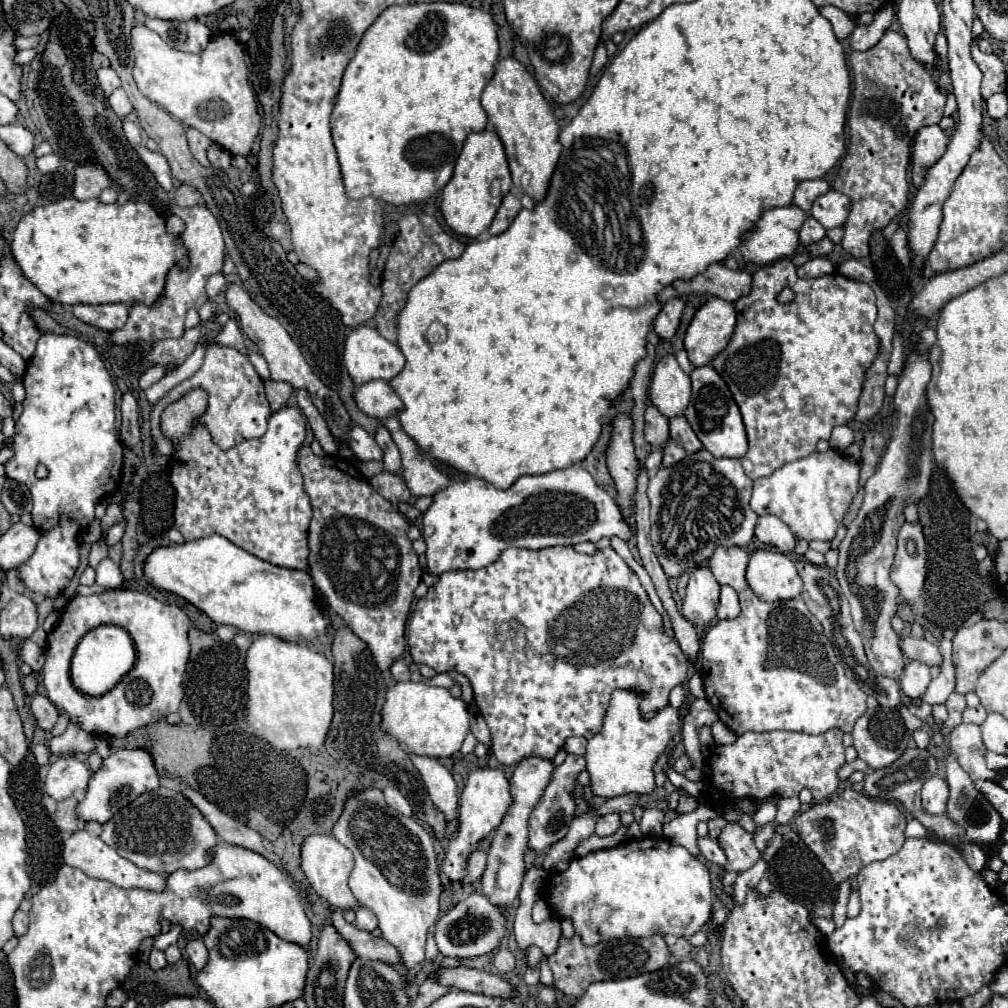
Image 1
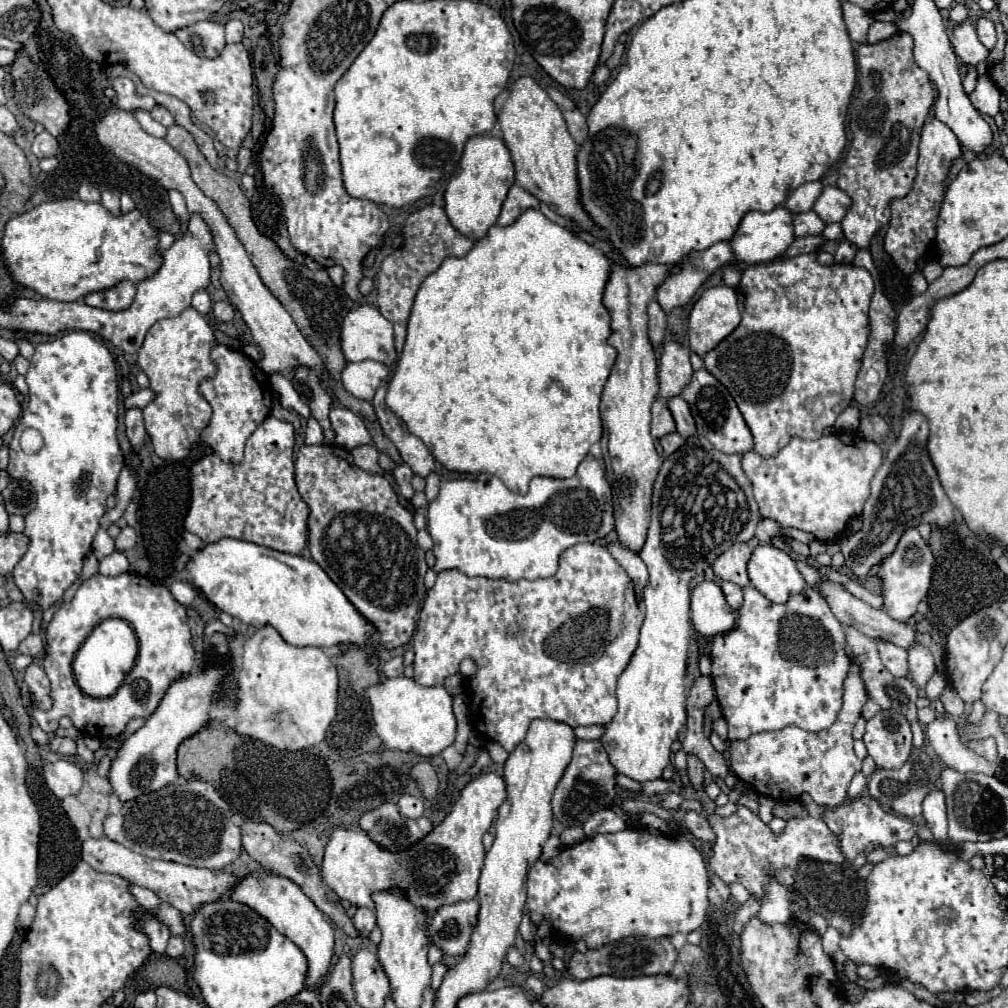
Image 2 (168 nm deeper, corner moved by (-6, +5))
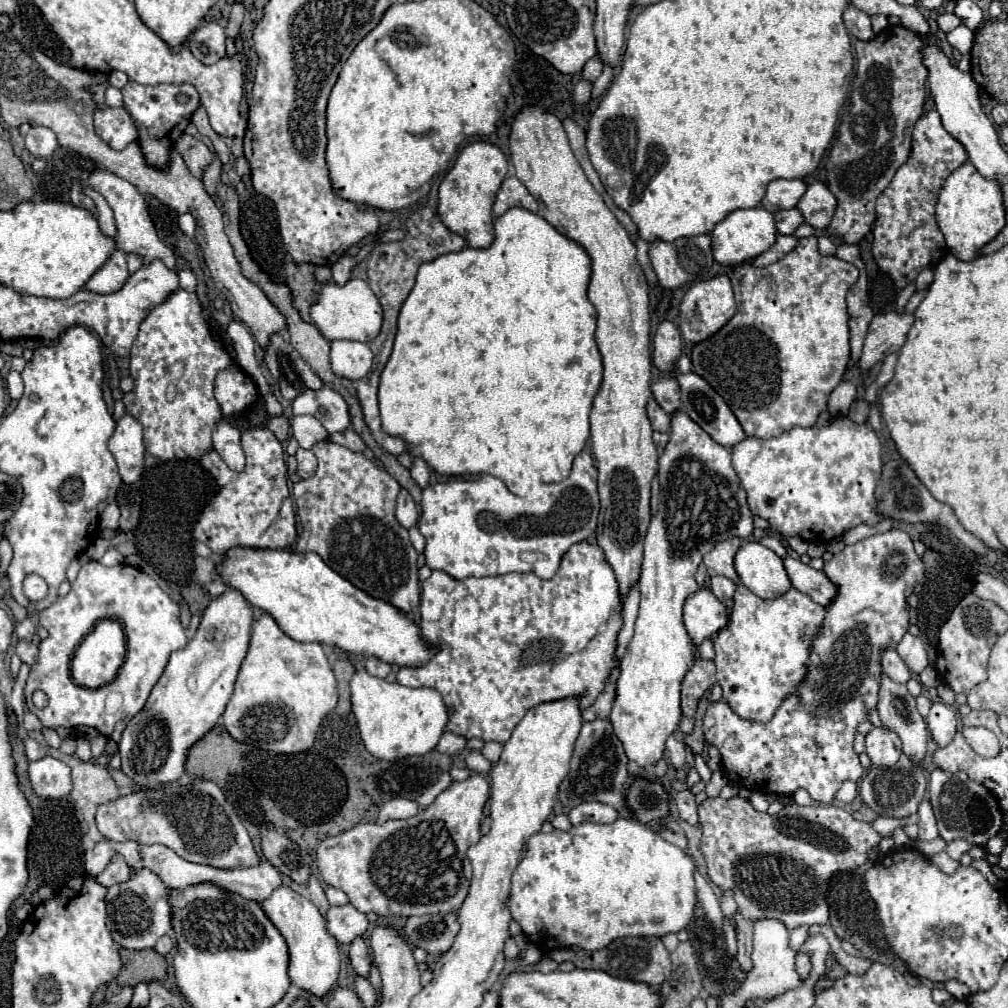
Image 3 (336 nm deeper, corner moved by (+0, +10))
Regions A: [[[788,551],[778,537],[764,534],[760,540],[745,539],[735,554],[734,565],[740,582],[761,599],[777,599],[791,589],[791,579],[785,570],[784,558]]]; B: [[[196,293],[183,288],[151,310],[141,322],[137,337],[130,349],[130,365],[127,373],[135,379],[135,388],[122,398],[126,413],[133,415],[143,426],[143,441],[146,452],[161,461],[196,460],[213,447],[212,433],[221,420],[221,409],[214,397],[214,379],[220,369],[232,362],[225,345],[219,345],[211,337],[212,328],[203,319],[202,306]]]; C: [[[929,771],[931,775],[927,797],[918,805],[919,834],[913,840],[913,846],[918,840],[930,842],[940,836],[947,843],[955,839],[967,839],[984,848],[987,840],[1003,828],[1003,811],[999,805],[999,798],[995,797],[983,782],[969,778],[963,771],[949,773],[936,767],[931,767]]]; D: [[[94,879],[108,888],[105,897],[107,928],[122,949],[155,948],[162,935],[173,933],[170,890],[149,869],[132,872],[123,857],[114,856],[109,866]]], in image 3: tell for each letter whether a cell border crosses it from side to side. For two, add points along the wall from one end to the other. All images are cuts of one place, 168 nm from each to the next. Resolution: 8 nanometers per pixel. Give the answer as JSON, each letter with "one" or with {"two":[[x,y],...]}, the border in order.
{"A":{"two":[[759,540],[771,549],[783,559]]},"B":"one","C":{"two":[[927,797],[934,816],[940,835]]},"D":{"two":[[131,871],[126,881],[107,887]]}}

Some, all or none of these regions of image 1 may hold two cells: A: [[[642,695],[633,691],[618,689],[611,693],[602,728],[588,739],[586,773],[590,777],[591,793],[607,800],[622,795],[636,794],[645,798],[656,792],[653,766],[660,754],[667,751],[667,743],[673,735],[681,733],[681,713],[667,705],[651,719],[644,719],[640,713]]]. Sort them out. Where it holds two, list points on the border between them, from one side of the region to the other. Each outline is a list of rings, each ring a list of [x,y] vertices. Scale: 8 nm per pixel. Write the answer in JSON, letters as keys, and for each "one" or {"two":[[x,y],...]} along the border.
{"A":"one"}

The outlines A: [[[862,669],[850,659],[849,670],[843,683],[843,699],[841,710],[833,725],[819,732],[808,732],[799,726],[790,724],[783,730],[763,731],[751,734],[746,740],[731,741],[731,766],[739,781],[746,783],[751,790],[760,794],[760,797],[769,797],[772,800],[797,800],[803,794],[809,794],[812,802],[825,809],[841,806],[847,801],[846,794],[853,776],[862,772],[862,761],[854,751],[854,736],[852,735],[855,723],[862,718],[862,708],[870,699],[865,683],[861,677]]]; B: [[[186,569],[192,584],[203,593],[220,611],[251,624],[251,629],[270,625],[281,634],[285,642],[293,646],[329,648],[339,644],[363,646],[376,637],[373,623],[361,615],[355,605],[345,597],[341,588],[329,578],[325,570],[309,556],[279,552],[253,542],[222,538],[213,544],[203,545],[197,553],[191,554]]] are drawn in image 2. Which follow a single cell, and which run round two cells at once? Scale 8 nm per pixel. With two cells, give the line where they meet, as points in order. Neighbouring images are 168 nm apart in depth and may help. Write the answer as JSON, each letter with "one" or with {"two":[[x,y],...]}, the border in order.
{"A":"one","B":"one"}

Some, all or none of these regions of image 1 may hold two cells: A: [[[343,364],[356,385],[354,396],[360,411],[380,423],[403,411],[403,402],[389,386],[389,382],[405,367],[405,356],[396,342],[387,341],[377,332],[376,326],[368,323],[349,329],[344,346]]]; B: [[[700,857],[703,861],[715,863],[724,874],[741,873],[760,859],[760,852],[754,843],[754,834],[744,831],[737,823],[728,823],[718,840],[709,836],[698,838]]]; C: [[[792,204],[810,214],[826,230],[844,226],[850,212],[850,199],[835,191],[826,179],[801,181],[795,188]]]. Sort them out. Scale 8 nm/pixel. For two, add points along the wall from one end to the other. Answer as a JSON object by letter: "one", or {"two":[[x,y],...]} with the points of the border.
{"A":{"two":[[388,382],[381,378],[376,378],[361,383],[356,388]]},"B":{"two":[[718,840],[718,845],[726,857],[726,865],[722,868]]},"C":{"two":[[831,187],[812,203],[810,213]]}}

